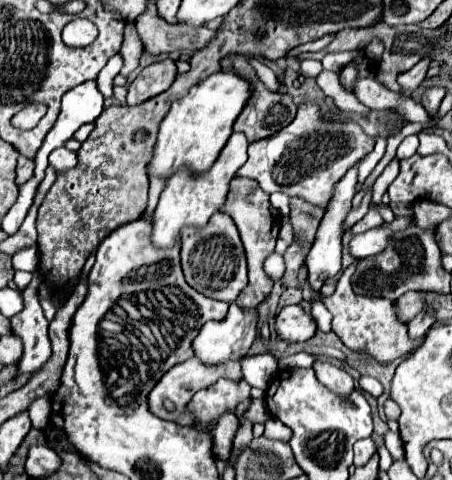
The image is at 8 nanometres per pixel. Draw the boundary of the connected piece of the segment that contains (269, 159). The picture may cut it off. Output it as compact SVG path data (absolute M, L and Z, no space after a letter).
M306 100L298 106L296 118L272 138L258 140L248 146L248 160L236 176L256 180L266 192L282 192L298 196L312 206L326 208L336 182L374 148L374 138L368 136L356 122L342 118L326 118L320 104Z

